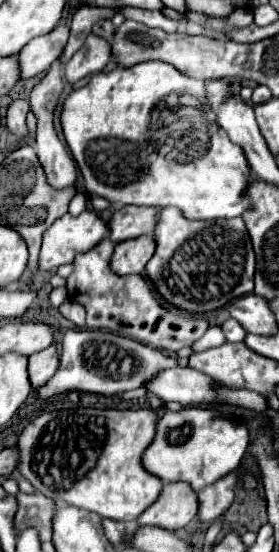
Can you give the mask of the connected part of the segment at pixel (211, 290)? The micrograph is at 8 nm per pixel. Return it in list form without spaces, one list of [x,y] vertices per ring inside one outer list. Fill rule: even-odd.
[[[167,207],[167,209],[161,209],[157,215],[157,227],[153,231],[153,239],[155,239],[155,253],[145,265],[145,275],[155,285],[159,295],[175,309],[181,309],[193,315],[205,315],[253,291],[255,253],[251,247],[247,227],[241,217],[217,219],[217,221],[189,221],[181,215],[179,209]]]

